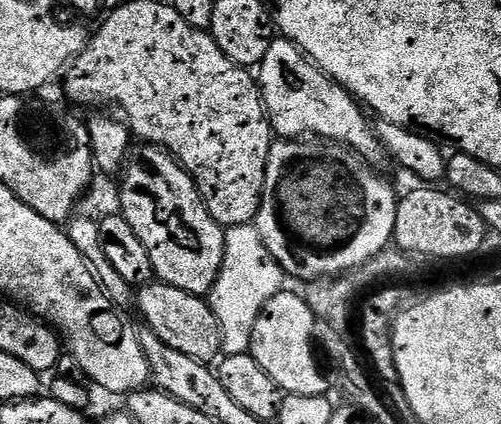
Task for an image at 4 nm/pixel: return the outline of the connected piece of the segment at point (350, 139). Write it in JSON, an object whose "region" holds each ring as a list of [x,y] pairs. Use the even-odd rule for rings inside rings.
{"region":[[[274,37],[271,41],[267,57],[263,57],[259,65],[259,86],[269,126],[281,139],[301,139],[310,131],[313,134],[310,136],[318,140],[342,144],[350,151],[356,151],[368,163],[380,164],[383,146],[376,130],[371,123],[369,127],[365,120],[366,112],[362,104],[324,71],[320,71],[316,63],[290,39]]]}

